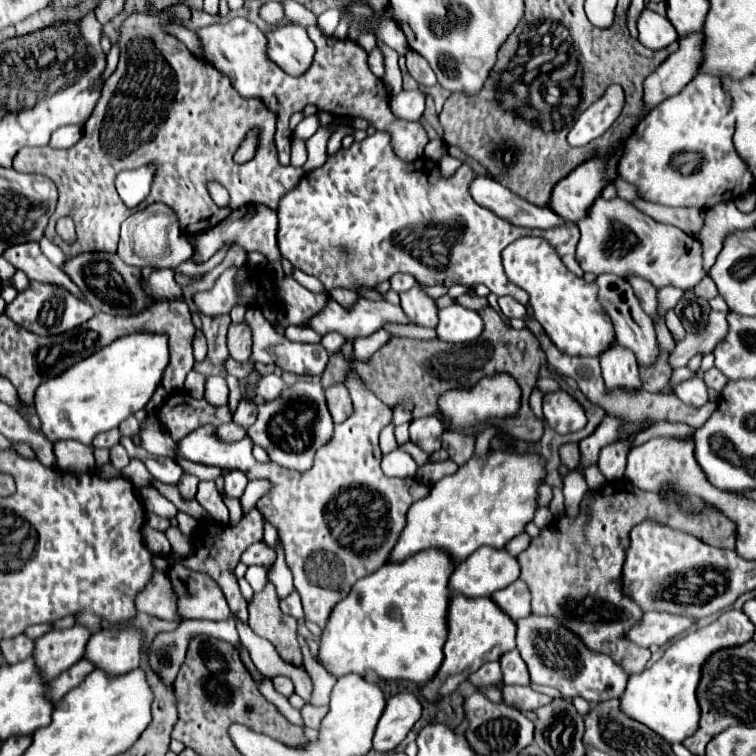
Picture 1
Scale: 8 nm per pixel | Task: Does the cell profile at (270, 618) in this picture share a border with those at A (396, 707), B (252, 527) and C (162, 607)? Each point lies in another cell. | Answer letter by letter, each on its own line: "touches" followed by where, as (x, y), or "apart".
A: apart
B: touches (247, 611)
C: apart

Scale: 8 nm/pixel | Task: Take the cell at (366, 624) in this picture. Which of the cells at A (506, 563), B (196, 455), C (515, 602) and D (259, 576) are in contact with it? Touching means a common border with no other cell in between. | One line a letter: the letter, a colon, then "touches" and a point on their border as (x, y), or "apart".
A: touches (448, 579)
B: touches (349, 591)
C: apart
D: apart

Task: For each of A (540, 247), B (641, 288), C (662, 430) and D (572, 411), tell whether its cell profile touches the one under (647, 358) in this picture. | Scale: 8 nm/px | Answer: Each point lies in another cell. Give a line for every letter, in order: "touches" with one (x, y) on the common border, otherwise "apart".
A: touches (604, 311)
B: touches (638, 301)
C: apart
D: apart

